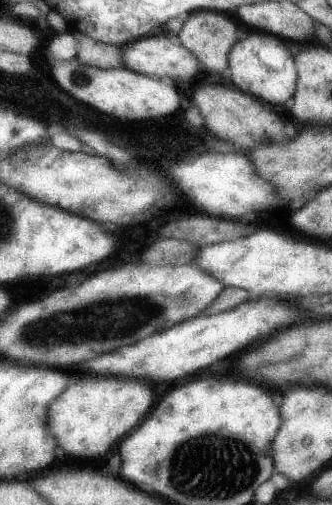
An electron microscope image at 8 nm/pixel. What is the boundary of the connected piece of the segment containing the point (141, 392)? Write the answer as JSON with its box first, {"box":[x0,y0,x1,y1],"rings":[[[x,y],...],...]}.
{"box":[47,373,156,457],"rings":[[[82,373],[73,384],[64,388],[64,391],[50,402],[47,407],[48,433],[54,437],[54,443],[64,449],[68,455],[74,457],[100,457],[106,451],[112,453],[120,440],[133,430],[156,404],[154,386],[142,379],[122,379],[122,377],[100,377],[100,375],[86,375]]]}

